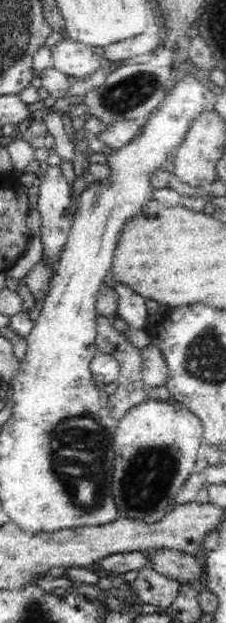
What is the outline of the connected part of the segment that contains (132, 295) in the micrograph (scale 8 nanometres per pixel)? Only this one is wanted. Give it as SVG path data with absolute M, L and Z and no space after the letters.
M115 281L114 284L114 291L119 296L116 315L127 322L129 331L143 330L146 327L147 318L150 317L146 300L124 283L116 283Z

